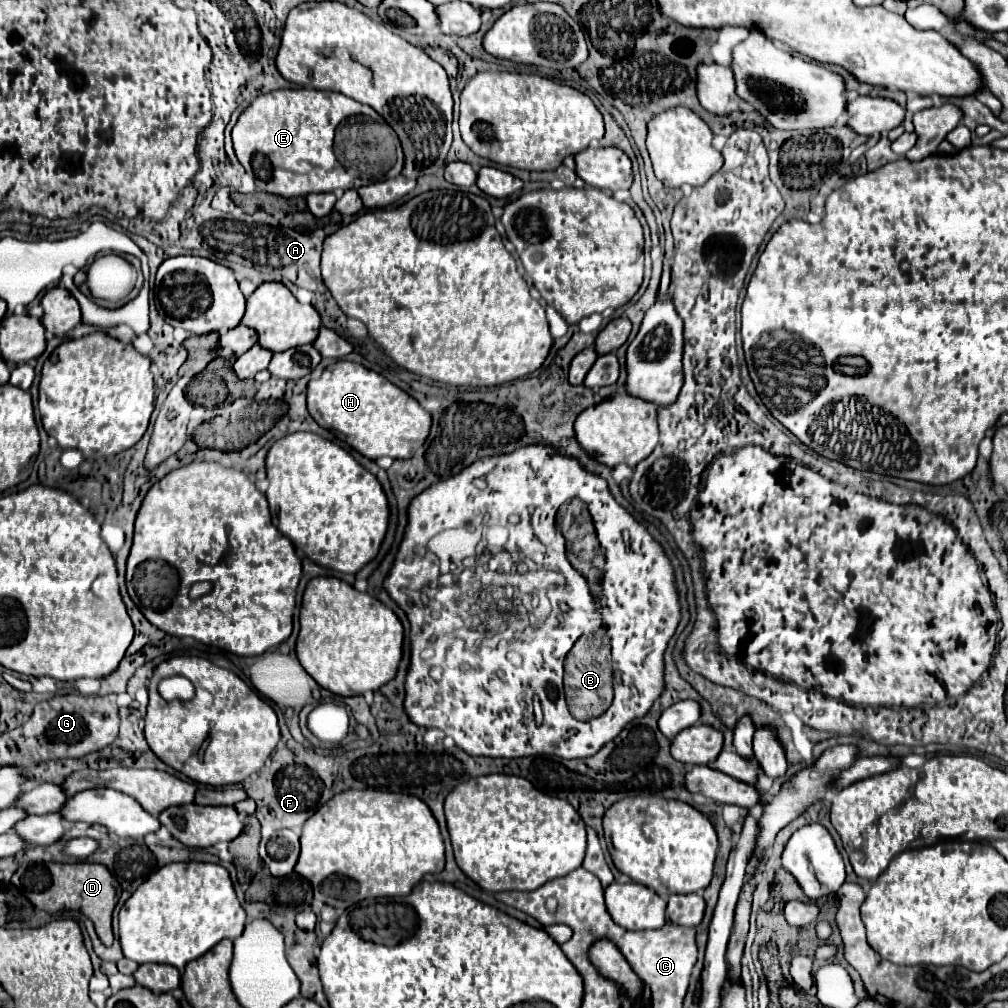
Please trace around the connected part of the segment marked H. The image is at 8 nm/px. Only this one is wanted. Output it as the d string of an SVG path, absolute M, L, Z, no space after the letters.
M338 360L324 368L322 376L308 382L308 412L338 440L346 442L362 456L376 460L380 456L410 458L430 432L430 414L404 390L360 364Z

